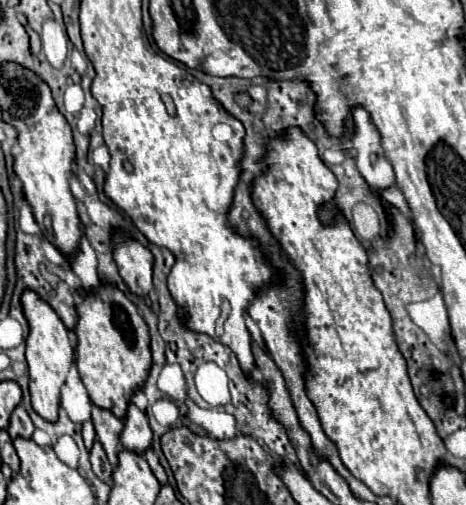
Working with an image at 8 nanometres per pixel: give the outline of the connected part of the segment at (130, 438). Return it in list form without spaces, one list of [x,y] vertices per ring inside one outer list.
[[[130,403],[126,417],[124,417],[124,429],[120,433],[120,443],[128,447],[128,451],[144,453],[150,447],[150,441],[152,441],[152,431],[150,431],[146,413],[140,411],[134,403]]]

